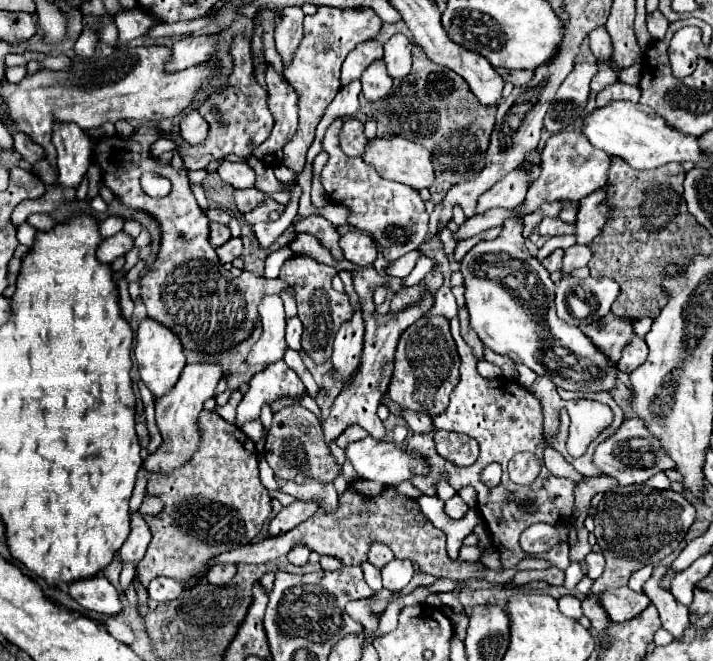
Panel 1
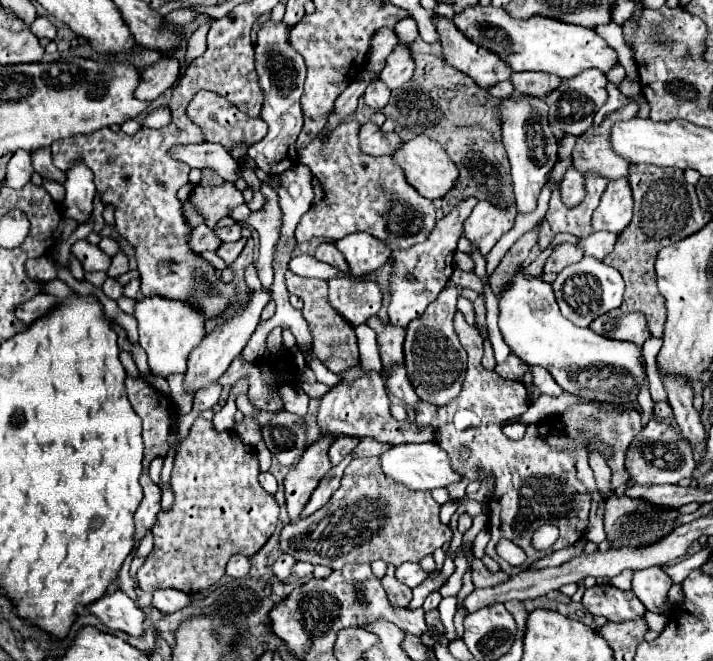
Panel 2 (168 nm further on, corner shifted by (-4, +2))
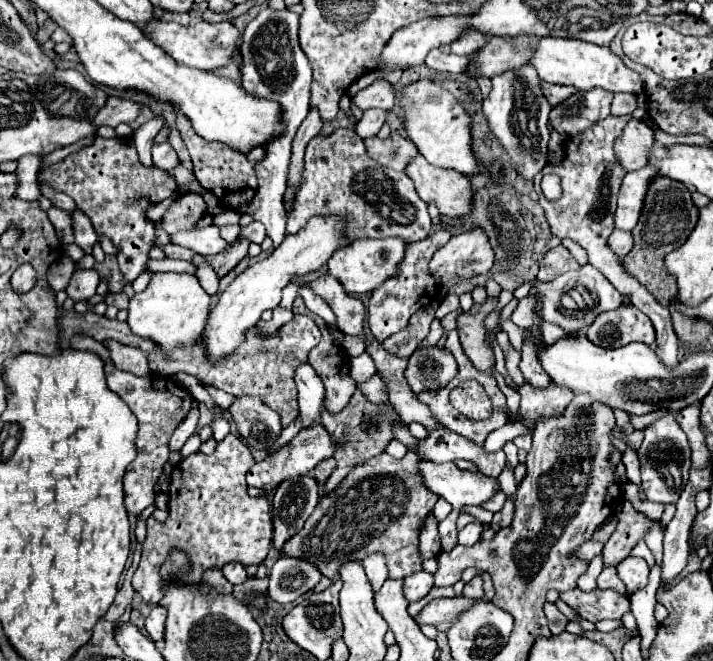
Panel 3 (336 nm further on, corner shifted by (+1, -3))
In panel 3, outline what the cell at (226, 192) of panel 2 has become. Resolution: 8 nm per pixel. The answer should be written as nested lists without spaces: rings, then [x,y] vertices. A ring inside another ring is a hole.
[[[198,193],[180,195],[172,207],[164,213],[164,229],[172,235],[176,231],[190,231],[196,229],[198,221],[206,213],[206,201]]]

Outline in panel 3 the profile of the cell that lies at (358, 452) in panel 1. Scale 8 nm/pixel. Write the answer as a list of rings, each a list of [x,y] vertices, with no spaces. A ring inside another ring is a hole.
[[[418,461],[418,475],[420,475],[422,483],[426,485],[426,489],[440,495],[440,497],[444,497],[454,507],[456,513],[458,513],[458,509],[462,505],[480,505],[480,503],[488,501],[496,493],[492,477],[484,477],[482,473],[462,471],[454,463],[438,465],[438,463],[432,463],[432,461]]]

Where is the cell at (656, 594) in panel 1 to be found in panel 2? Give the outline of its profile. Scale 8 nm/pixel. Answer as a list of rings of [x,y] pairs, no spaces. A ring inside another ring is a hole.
[[[659,566],[633,570],[633,588],[631,590],[645,604],[647,610],[659,612],[659,608],[667,604],[669,588],[671,588],[671,580]]]

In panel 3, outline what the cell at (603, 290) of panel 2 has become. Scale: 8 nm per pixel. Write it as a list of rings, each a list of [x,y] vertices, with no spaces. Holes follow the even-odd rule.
[[[590,263],[582,265],[578,271],[568,271],[548,283],[534,279],[532,285],[536,285],[536,289],[542,297],[542,319],[548,323],[556,323],[566,333],[584,331],[592,325],[592,321],[600,313],[618,309],[622,305],[618,289],[612,283],[608,283],[608,279],[598,269],[594,269]]]

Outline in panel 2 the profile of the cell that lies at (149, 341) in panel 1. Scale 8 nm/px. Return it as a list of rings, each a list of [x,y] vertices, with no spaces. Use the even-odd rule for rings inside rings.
[[[161,296],[143,298],[135,304],[135,314],[139,324],[139,344],[149,356],[149,366],[153,376],[165,378],[167,374],[185,374],[189,354],[205,336],[205,316],[199,308],[189,308],[175,300],[165,300]]]

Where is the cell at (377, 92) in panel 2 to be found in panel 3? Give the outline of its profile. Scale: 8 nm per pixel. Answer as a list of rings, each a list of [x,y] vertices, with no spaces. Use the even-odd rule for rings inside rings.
[[[368,109],[368,111],[364,111],[362,119],[356,125],[356,133],[362,139],[374,137],[380,131],[380,127],[384,125],[384,117],[386,117],[386,111],[384,109]]]

